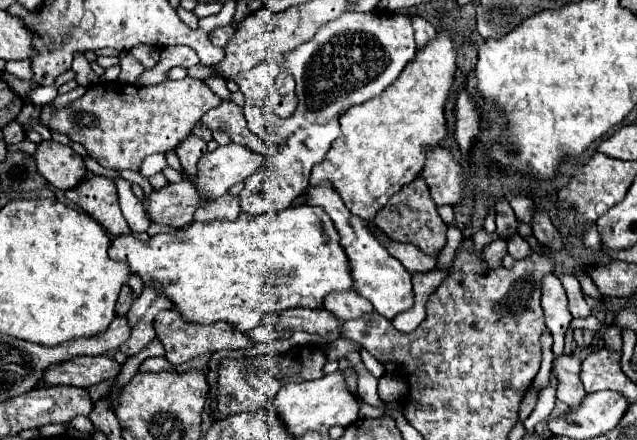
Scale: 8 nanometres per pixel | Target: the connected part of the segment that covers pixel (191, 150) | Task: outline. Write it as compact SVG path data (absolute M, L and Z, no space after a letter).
M190 134L188 138L184 138L184 140L176 146L176 154L178 154L184 170L186 170L188 174L194 174L196 164L198 164L198 158L200 158L202 154L206 154L206 142L200 140L198 136Z

